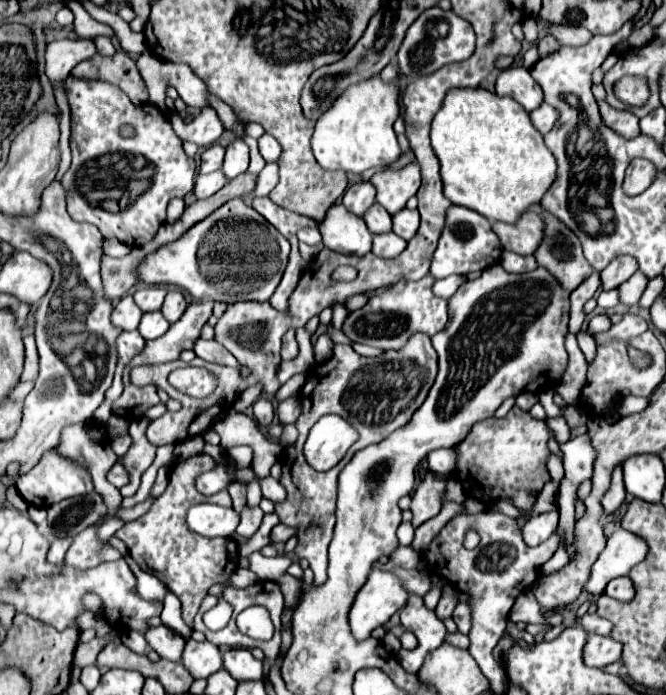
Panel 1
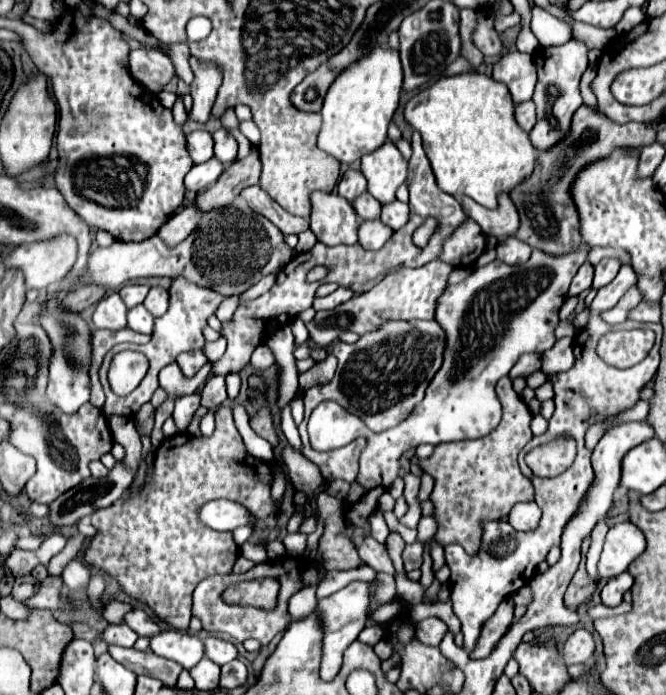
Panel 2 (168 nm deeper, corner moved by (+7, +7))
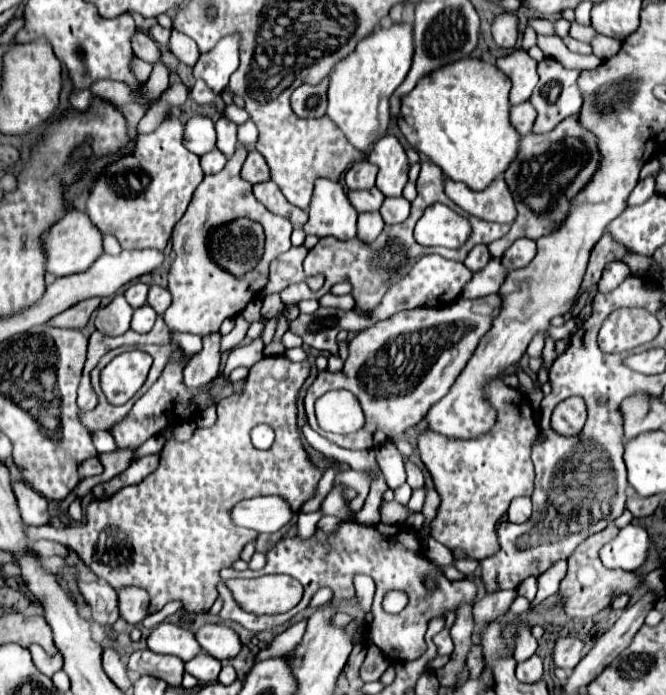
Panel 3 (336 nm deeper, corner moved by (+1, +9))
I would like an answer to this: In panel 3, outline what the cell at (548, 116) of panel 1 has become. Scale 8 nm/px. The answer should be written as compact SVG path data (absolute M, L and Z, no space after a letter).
M529 101L511 107L511 115L509 115L511 125L517 129L519 135L531 133L531 127L535 123L535 117L537 117L537 111L533 109L533 105Z

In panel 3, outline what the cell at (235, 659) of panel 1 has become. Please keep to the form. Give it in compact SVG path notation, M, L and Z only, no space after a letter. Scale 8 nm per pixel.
M205 623L195 631L195 639L203 651L215 659L231 659L239 653L241 641L239 635L225 623Z

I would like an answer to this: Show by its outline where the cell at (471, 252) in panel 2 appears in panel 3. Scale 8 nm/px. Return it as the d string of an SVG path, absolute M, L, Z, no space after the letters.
M477 245L477 247L473 247L471 253L467 255L465 265L467 265L473 273L477 273L477 271L481 271L489 261L491 261L491 255L489 255L489 251L487 251L487 245Z

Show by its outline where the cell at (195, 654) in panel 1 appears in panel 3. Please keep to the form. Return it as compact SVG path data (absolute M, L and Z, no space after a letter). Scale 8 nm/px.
M161 623L157 629L153 629L147 639L147 645L155 653L177 655L183 661L189 661L201 651L193 631L175 623Z

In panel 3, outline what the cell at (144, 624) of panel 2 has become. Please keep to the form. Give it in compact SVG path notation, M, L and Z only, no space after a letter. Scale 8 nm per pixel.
M141 587L119 589L117 601L119 601L119 613L127 623L139 625L147 617L149 595L145 593L145 589L141 589Z

